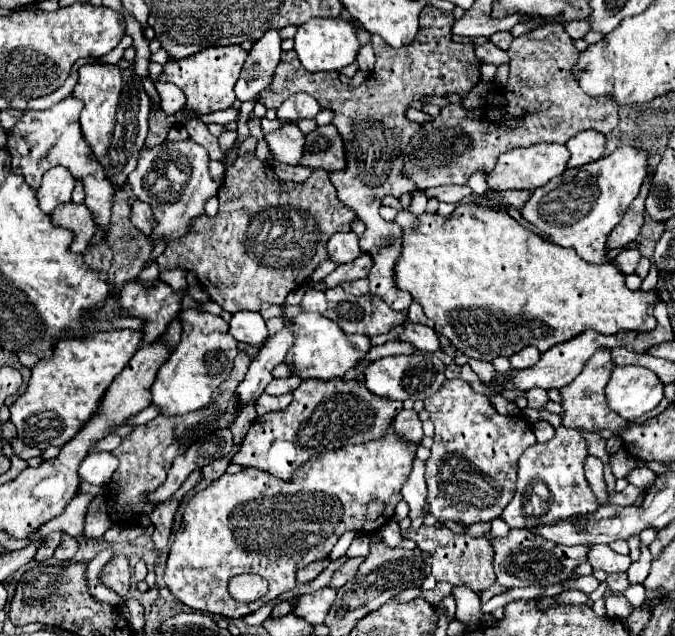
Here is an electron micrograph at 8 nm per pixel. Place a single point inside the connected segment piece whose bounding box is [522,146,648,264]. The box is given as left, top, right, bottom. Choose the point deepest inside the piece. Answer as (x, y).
(578, 210)

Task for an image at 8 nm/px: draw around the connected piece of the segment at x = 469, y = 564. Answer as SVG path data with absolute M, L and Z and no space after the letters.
M420 526L418 530L408 530L402 534L404 538L410 538L418 544L420 550L430 552L434 556L432 560L432 576L440 582L450 582L450 584L466 584L474 592L482 592L490 588L496 582L496 574L492 570L492 560L494 560L494 550L492 544L486 536L482 538L472 538L468 534L452 534L446 526L444 528L434 528L434 526Z

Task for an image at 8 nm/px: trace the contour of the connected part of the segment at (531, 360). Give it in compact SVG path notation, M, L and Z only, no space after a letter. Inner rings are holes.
M524 348L522 352L516 352L514 356L510 356L510 364L512 364L512 368L524 370L524 368L534 366L538 362L538 358L540 358L538 348Z

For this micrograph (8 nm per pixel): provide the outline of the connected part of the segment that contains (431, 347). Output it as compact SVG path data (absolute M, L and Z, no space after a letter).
M412 322L404 324L404 332L400 334L400 340L414 344L422 352L436 352L438 346L440 346L438 344L438 334L430 326L412 324Z

